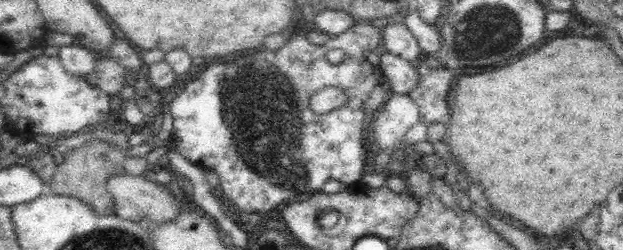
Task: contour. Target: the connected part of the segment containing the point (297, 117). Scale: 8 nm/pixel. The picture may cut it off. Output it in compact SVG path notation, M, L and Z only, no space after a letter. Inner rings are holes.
M361 20L350 29L346 29L344 33L340 35L331 36L329 41L322 46L314 45L306 38L300 37L300 35L292 35L286 45L278 51L260 51L260 53L250 53L248 55L248 63L246 59L236 59L236 61L230 61L230 63L212 63L208 67L202 67L204 69L204 75L200 75L198 79L190 81L184 85L184 89L174 97L171 104L168 106L167 111L173 118L173 131L171 133L171 145L175 147L175 150L183 155L186 159L189 159L192 163L199 165L203 168L211 168L220 179L219 191L224 191L224 195L232 201L232 207L239 207L243 213L252 212L264 212L270 211L270 209L276 209L278 211L283 206L283 201L296 197L300 193L306 193L306 191L318 192L322 185L330 179L336 179L349 186L355 186L356 183L360 183L362 176L362 167L364 167L365 152L364 143L362 143L362 131L364 131L364 119L366 119L369 113L366 109L366 101L370 97L370 93L379 83L374 74L373 65L367 61L368 51L374 51L376 47L381 47L382 30L378 27L370 25L369 20ZM331 49L342 49L345 54L344 60L338 65L333 65L326 58L326 53ZM322 87L339 87L343 89L343 92L348 97L348 101L338 109L329 111L325 114L314 113L309 106L309 99L311 94L316 89L322 89Z

